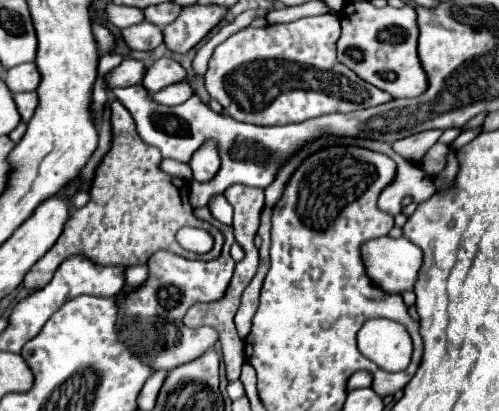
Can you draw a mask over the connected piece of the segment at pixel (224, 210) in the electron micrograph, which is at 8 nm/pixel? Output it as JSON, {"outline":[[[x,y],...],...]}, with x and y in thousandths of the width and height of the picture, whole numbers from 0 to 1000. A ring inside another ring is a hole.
{"outline":[[[447,474],[427,479],[417,504],[429,530],[451,547],[465,547],[467,506]]]}

